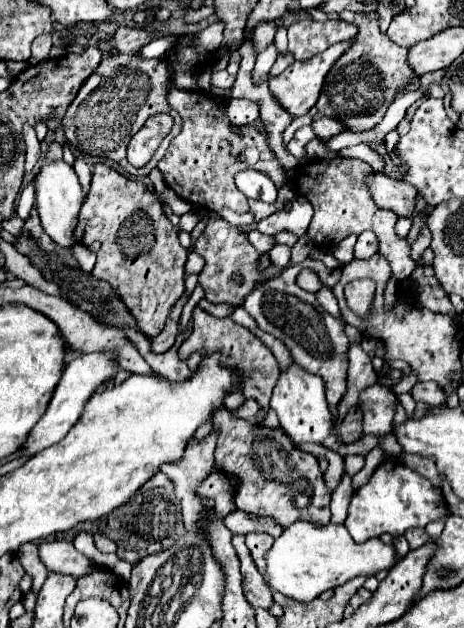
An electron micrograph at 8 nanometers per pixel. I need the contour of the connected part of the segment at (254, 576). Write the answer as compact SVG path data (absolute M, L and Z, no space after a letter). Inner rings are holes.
M232 536L232 546L240 558L242 564L242 586L244 596L254 608L270 608L272 606L272 590L264 582L262 574L256 570L256 564L252 562L252 556L244 544L244 536Z

